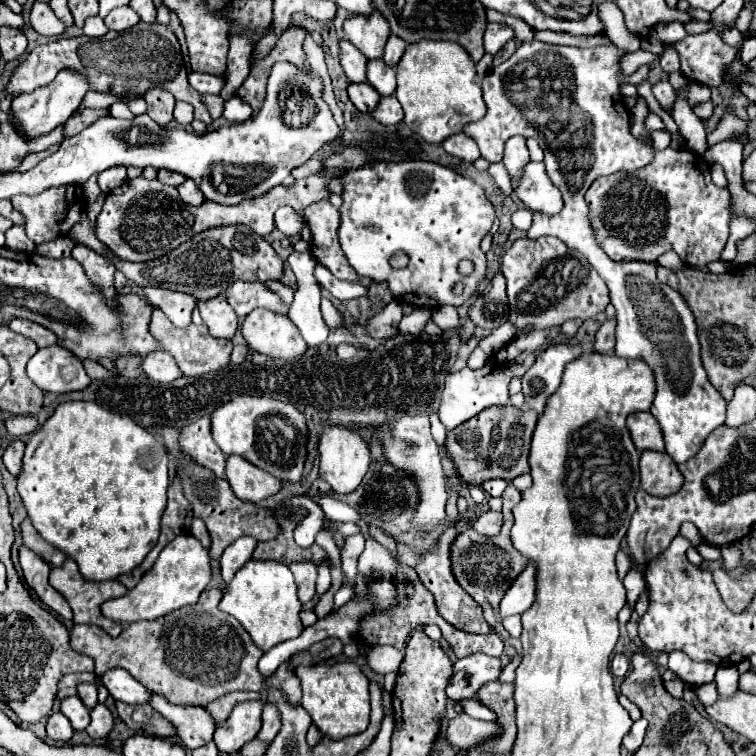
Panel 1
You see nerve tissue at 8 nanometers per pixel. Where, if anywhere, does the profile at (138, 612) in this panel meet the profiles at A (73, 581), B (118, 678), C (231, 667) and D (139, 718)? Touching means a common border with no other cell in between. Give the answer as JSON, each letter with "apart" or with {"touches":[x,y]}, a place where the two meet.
{"A":{"touches":[110,599]},"B":"apart","C":{"touches":[168,613]},"D":"apart"}

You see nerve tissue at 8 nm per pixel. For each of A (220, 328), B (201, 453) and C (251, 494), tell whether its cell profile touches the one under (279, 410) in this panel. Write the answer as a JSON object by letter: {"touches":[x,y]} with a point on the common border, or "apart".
{"A":"apart","B":{"touches":[213,438]},"C":{"touches":[257,466]}}

